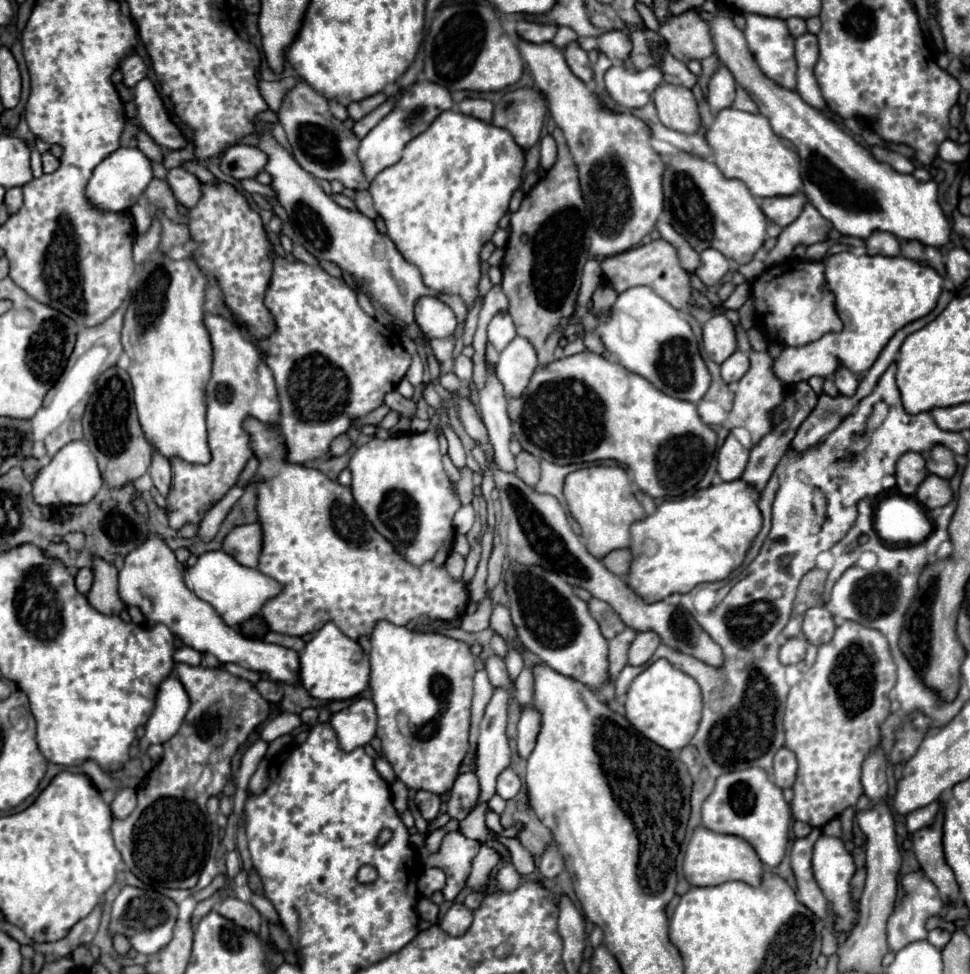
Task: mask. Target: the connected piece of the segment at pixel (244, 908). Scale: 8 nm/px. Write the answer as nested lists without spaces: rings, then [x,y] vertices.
[[[224,898],[220,904],[218,904],[218,912],[232,920],[234,924],[250,930],[250,932],[256,932],[260,930],[260,922],[262,922],[262,916],[260,912],[256,914],[256,908],[248,902],[242,902],[238,898]]]

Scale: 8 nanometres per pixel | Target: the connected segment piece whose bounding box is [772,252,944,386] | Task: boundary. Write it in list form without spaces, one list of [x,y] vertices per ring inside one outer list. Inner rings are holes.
[[[840,252],[834,254],[826,260],[826,290],[832,290],[836,296],[836,312],[844,322],[844,330],[842,332],[830,332],[826,336],[822,336],[820,340],[800,346],[800,348],[784,348],[780,352],[778,358],[774,358],[772,364],[772,372],[774,376],[786,384],[786,386],[794,386],[802,380],[808,380],[812,376],[830,376],[836,372],[838,364],[844,364],[850,372],[860,374],[870,370],[870,366],[876,362],[878,354],[882,352],[882,348],[888,344],[888,340],[906,324],[924,318],[926,314],[930,314],[936,308],[938,296],[942,292],[942,282],[944,278],[934,270],[928,268],[916,260],[908,260],[904,256],[854,256],[852,252]]]

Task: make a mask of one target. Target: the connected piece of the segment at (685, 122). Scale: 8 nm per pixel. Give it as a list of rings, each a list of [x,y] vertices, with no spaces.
[[[662,82],[656,92],[652,92],[652,100],[664,126],[684,134],[694,134],[700,128],[698,106],[692,90]]]

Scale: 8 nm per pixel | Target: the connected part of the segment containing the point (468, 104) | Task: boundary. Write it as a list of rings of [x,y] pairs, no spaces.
[[[464,98],[460,104],[458,104],[458,110],[462,114],[468,114],[468,116],[474,116],[478,120],[484,120],[484,122],[490,122],[492,120],[492,102],[490,100],[484,100],[484,98]]]

